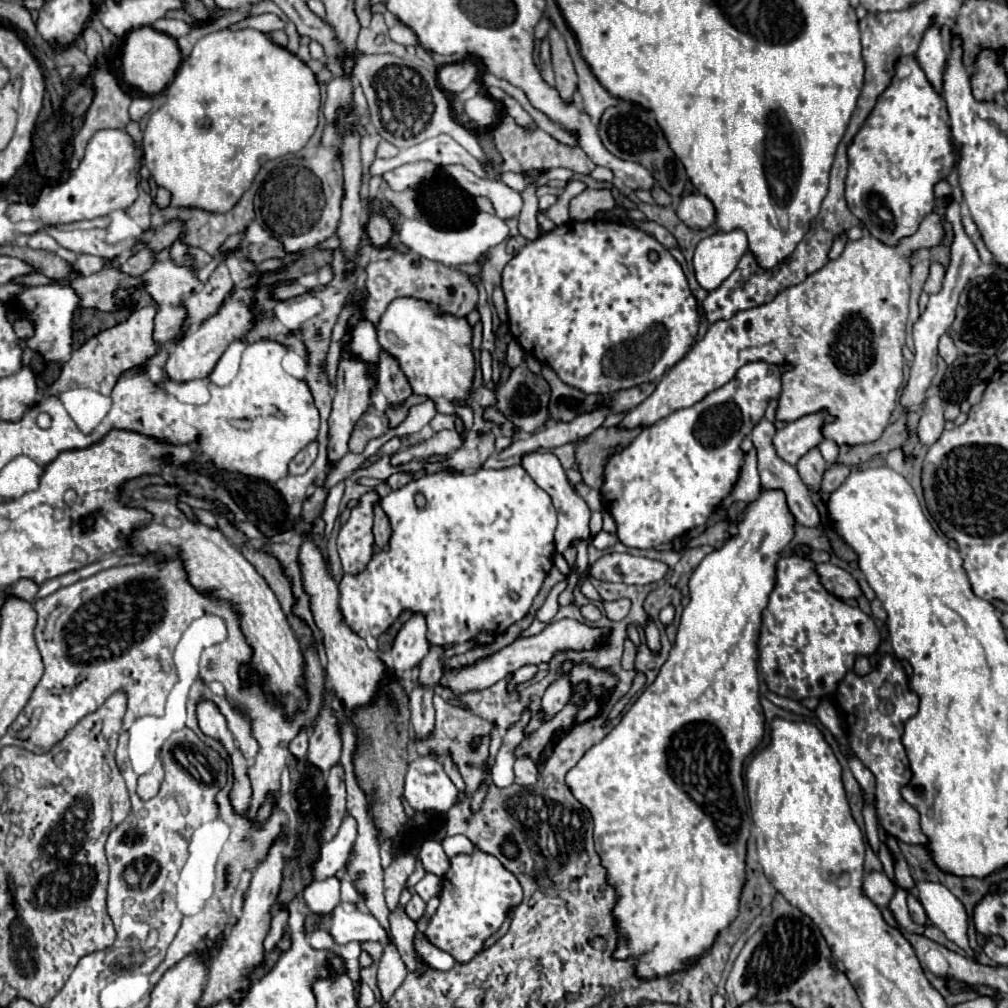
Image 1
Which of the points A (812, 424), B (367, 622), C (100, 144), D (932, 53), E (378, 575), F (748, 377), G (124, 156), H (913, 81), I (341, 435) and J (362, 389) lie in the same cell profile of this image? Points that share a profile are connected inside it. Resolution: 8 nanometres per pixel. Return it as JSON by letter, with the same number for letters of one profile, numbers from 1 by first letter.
{"A":1,"B":2,"C":3,"D":4,"E":2,"F":5,"G":3,"H":6,"I":7,"J":7}

